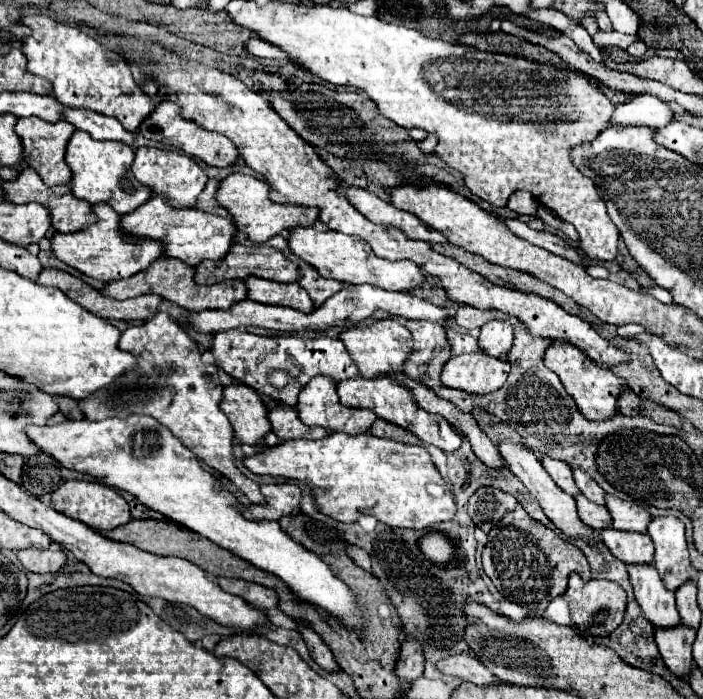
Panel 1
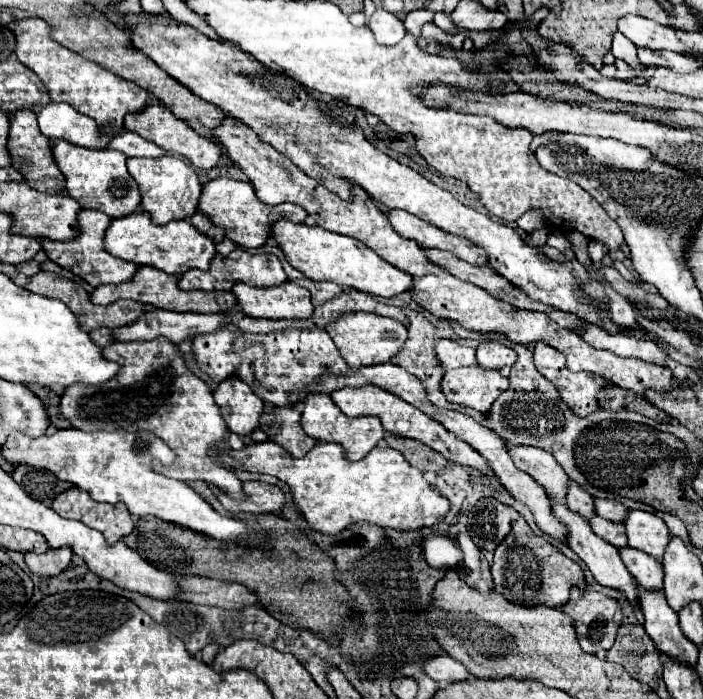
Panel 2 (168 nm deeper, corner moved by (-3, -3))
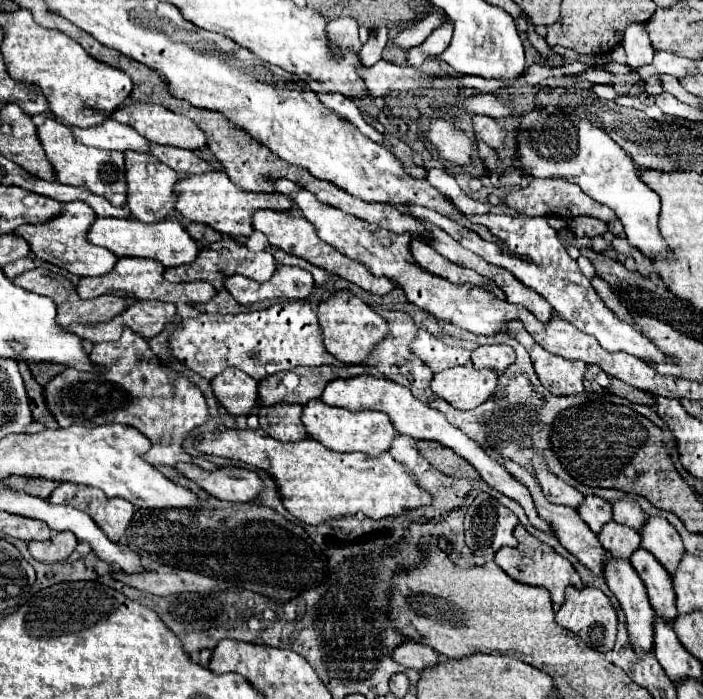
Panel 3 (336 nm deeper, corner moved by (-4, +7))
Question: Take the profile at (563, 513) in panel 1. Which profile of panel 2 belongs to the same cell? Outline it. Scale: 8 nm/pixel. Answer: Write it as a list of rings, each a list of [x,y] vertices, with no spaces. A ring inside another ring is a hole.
[[[551,500],[551,504],[553,504],[555,516],[561,518],[561,520],[569,526],[569,538],[567,538],[569,548],[587,564],[587,568],[591,570],[593,578],[595,578],[601,586],[607,586],[607,588],[613,588],[613,590],[623,592],[625,598],[627,598],[627,600],[633,604],[633,608],[637,610],[637,608],[639,608],[639,596],[637,596],[635,578],[629,574],[627,568],[623,568],[623,560],[621,560],[621,556],[619,556],[619,550],[617,550],[615,546],[611,546],[609,542],[605,542],[603,538],[599,538],[599,536],[591,530],[589,522],[585,522],[579,514],[573,514],[565,504],[555,504],[553,500]]]

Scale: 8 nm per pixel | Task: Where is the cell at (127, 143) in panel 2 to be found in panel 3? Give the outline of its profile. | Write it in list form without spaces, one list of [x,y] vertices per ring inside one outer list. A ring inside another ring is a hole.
[[[150,144],[150,154],[156,156],[160,162],[168,164],[172,170],[182,172],[182,174],[202,174],[202,172],[212,170],[212,166],[206,160],[198,158],[192,150]]]

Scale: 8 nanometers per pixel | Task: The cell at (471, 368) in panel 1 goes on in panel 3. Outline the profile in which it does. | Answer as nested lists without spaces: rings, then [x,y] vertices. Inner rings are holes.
[[[472,364],[454,366],[434,374],[432,390],[458,410],[472,410],[486,402],[498,384],[494,370],[476,370]]]

